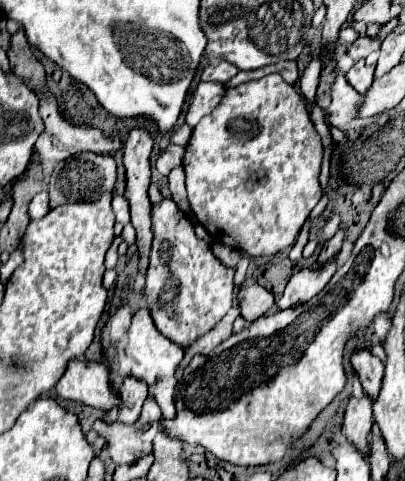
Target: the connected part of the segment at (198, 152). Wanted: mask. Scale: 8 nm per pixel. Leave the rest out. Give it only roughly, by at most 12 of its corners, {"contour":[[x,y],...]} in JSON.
{"contour":[[273,73],[187,143],[197,221],[289,249],[323,191],[321,135]]}

